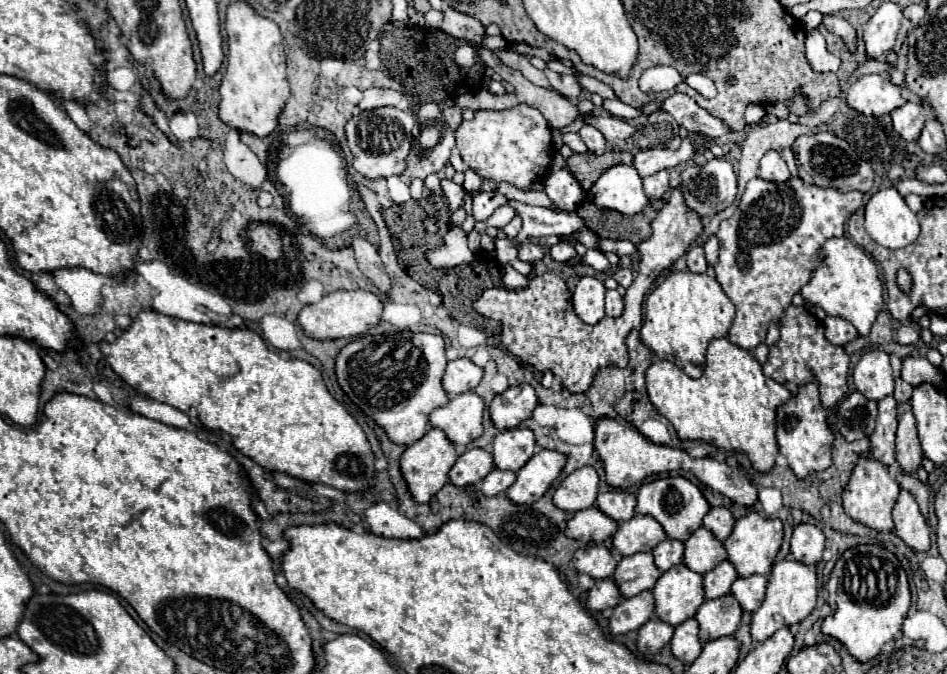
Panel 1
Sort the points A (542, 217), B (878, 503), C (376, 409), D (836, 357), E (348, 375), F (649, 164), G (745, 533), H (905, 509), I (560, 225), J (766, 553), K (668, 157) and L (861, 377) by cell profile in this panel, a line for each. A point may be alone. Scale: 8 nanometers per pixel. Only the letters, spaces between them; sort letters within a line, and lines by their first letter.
A I
B
C E
D
F K
G J
H
L

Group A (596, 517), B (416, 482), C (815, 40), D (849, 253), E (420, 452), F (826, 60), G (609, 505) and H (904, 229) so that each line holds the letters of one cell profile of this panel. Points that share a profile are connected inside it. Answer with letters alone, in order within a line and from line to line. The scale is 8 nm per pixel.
A
B E
C F
D
G
H

